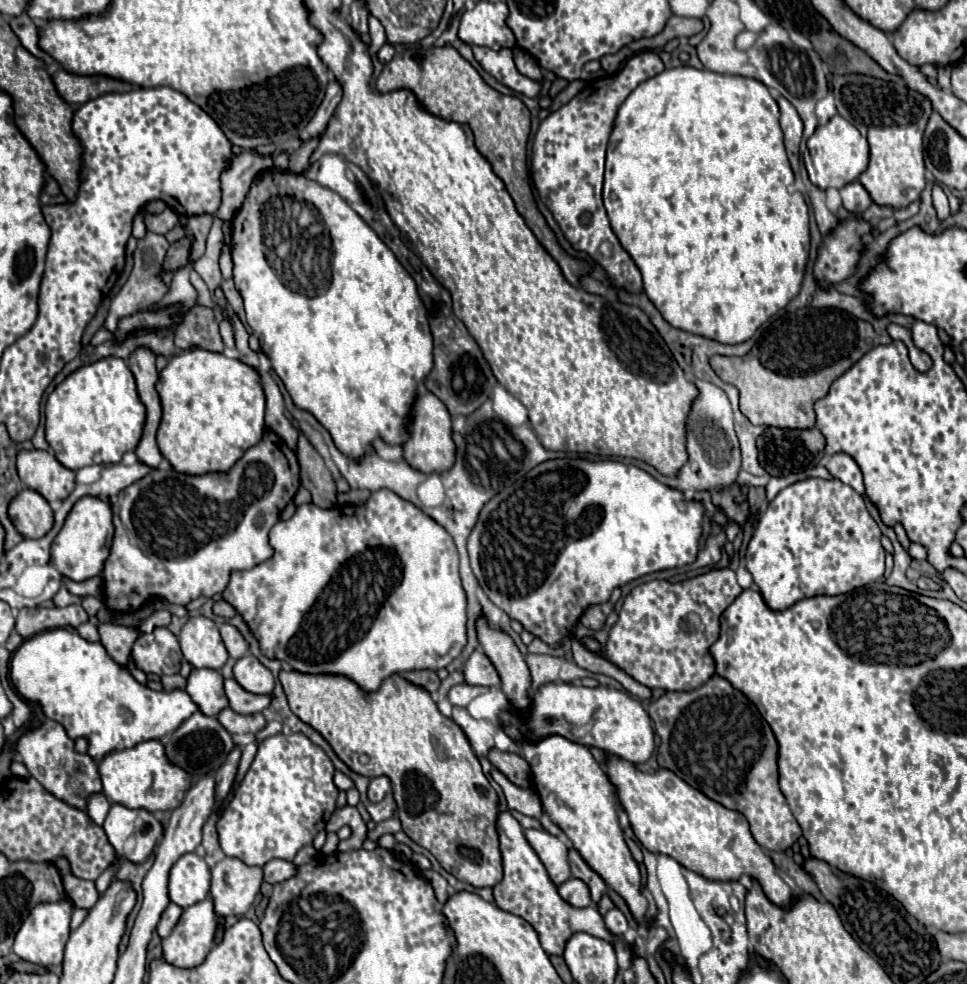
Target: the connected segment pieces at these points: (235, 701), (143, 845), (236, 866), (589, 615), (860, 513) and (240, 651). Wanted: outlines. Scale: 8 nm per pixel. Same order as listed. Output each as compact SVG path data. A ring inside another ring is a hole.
M224 680L224 688L230 700L230 708L238 714L254 714L254 712L262 712L264 708L270 706L272 702L272 694L268 696L256 696L252 692L246 692L244 688L240 688L240 684L236 684L236 680Z
M112 804L104 820L104 832L118 858L128 862L144 862L158 846L164 826L144 808L126 808Z
M224 858L212 868L210 896L216 916L242 916L252 906L264 872L260 866L248 866L236 858Z
M618 587L612 592L608 602L603 604L594 604L594 606L588 606L588 608L586 608L586 612L582 614L580 622L582 622L584 626L592 628L592 630L598 630L598 628L602 628L602 624L604 624L604 620L606 620L608 612L611 612L614 609L615 603L621 597L621 590L619 589L621 588Z
M806 478L794 482L778 492L778 496L768 504L766 512L760 516L758 526L746 550L746 568L750 570L754 584L762 592L766 604L772 610L786 610L798 600L812 596L836 596L866 586L868 582L884 574L884 548L880 544L880 528L870 516L864 498L840 480Z
M224 622L220 626L220 634L222 634L222 640L226 644L226 650L232 658L242 658L246 652L248 652L248 642L244 640L244 636L238 632L236 626L232 626L230 622Z

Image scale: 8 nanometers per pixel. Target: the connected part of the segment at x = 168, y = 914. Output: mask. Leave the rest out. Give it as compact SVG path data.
M170 902L170 906L164 910L164 914L162 914L162 918L160 918L160 922L158 922L158 936L160 938L166 938L170 932L172 932L172 928L176 926L176 922L178 922L178 918L180 918L180 914L182 914L184 910L178 906L178 904L172 904Z

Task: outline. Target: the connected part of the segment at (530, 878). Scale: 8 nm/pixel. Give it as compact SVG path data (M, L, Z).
M500 812L496 822L496 832L500 838L500 852L504 864L504 878L494 886L496 906L530 922L534 930L540 934L540 944L546 950L546 954L562 954L564 944L570 940L574 932L588 932L592 936L614 942L614 936L606 930L604 920L594 906L572 908L566 900L560 898L558 888L552 884L544 864L540 862L540 858L524 838L522 826L510 812Z

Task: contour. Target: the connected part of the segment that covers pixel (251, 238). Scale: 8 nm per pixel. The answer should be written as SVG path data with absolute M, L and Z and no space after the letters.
M268 168L262 174L256 174L252 178L250 190L232 218L232 262L234 262L234 284L244 300L246 320L254 334L260 340L260 348L264 354L268 354L274 372L282 378L290 398L294 404L302 410L308 410L316 416L316 420L332 434L332 440L340 452L352 458L364 456L372 448L372 440L382 438L390 444L404 444L408 440L406 424L410 422L410 406L416 396L416 388L428 372L432 370L432 334L426 320L426 310L422 306L422 300L418 296L416 282L412 276L404 270L404 266L396 260L394 252L378 238L378 234L350 208L350 204L336 194L330 188L320 186L318 182L306 178L304 174L294 172L280 172L276 168Z

